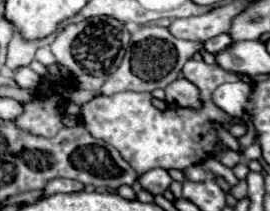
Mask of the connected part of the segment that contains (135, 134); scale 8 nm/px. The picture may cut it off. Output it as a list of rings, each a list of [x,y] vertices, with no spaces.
[[[190,59],[184,69],[184,77],[194,83],[200,91],[200,109],[190,107],[166,107],[164,111],[152,105],[150,93],[132,93],[124,91],[110,97],[94,97],[90,103],[82,105],[82,123],[84,127],[98,139],[114,145],[122,159],[138,173],[144,175],[150,169],[180,169],[184,171],[190,165],[198,165],[210,157],[216,157],[216,147],[220,145],[218,131],[214,129],[214,121],[218,121],[224,129],[234,123],[244,123],[242,119],[226,117],[224,111],[210,111],[210,91],[226,81],[240,81],[240,75],[228,73],[218,65],[208,65],[204,61]]]

